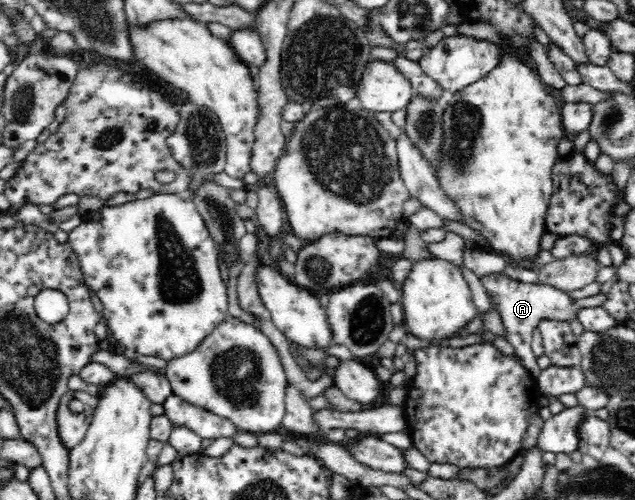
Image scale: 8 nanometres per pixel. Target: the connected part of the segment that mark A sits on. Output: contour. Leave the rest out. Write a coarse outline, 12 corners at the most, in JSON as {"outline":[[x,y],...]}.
{"outline":[[503,272],[478,276],[530,374],[532,330],[577,319],[573,298]]}

